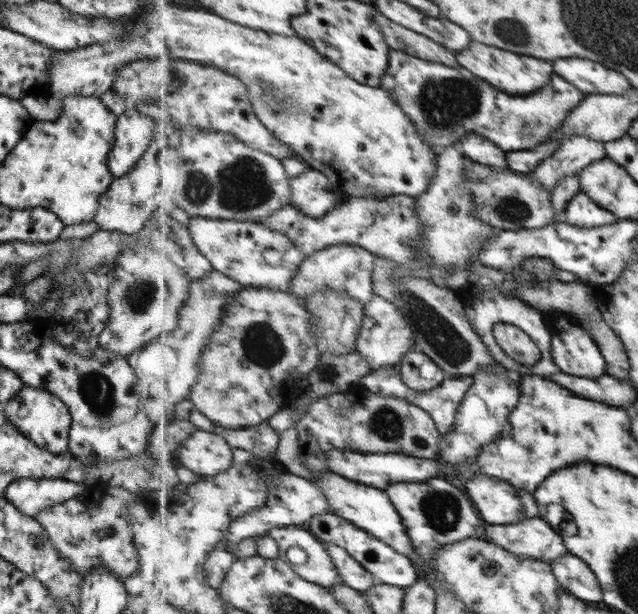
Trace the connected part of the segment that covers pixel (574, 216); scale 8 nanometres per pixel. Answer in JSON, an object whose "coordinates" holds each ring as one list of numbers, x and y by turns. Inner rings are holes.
{"coordinates":[[582,190,568,203,565,222,578,227,602,227,622,222,616,214,602,208,596,200]]}

